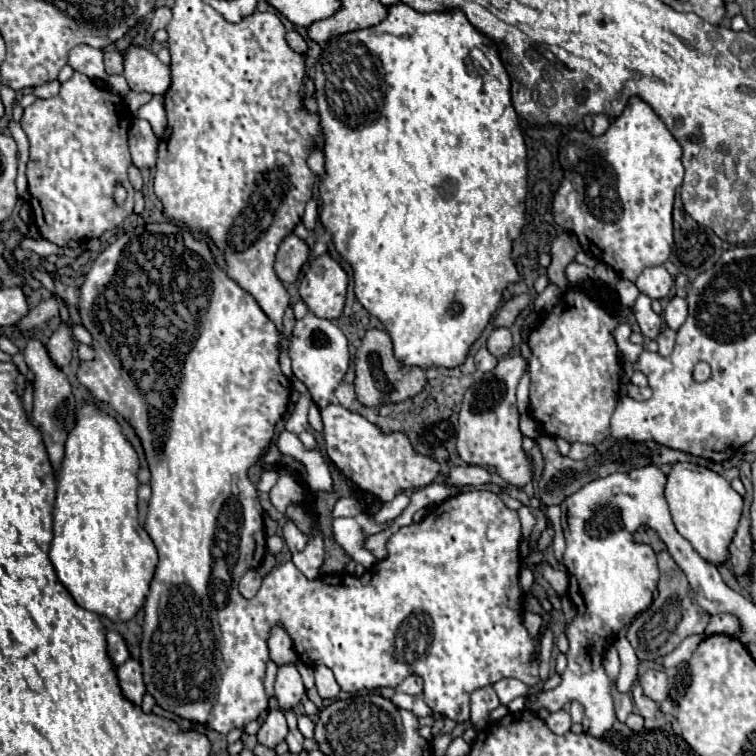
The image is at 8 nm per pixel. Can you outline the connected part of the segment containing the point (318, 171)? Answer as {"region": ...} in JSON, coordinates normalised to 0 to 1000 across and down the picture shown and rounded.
{"region":[[[422,198],[411,201],[406,217],[409,217],[409,222],[411,222],[411,228],[414,228],[417,233],[425,235],[425,233],[430,230],[430,206],[427,206],[427,201],[422,201]]]}

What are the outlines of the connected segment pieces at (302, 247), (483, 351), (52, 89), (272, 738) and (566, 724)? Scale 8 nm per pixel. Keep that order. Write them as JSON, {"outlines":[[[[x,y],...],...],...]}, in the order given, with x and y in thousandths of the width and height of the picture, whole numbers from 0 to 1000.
{"outlines":[[[[382,310],[372,320],[366,341],[364,341],[364,360],[366,360],[369,370],[380,373],[380,376],[390,373],[401,349],[406,347],[406,341],[409,341],[409,325],[390,310]]],[[[634,460],[634,466],[628,468],[628,484],[631,484],[631,489],[636,489],[636,492],[649,489],[649,487],[655,484],[655,479],[657,479],[657,474],[649,471],[644,460]]],[[[70,106],[70,108],[62,108],[62,111],[54,111],[54,114],[46,114],[44,116],[44,124],[46,130],[67,130],[78,122],[81,110],[78,106]]],[[[356,939],[353,952],[348,955],[348,960],[340,968],[340,979],[343,984],[351,984],[356,989],[364,989],[377,974],[380,974],[380,955],[372,939]]],[[[737,939],[724,950],[724,960],[734,968],[734,971],[747,971],[755,963],[755,947],[750,939]]]]}

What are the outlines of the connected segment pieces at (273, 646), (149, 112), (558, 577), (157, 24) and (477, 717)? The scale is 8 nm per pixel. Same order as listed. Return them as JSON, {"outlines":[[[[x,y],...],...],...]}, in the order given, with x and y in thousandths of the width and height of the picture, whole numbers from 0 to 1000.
{"outlines":[[[[361,828],[358,839],[356,839],[356,862],[358,862],[358,873],[372,881],[374,876],[393,876],[393,862],[388,857],[385,841],[372,831],[372,828]]],[[[204,126],[202,132],[200,132],[197,138],[192,138],[192,140],[187,140],[176,153],[179,153],[179,156],[192,156],[192,159],[200,164],[205,180],[210,183],[210,180],[218,175],[221,167],[217,127]]],[[[724,746],[724,749],[718,749],[718,762],[721,762],[721,767],[724,767],[734,780],[737,780],[739,788],[750,786],[753,765],[750,765],[747,757],[739,757],[739,754],[734,754],[734,751],[729,751],[729,749]]],[[[205,11],[202,24],[200,24],[200,34],[197,34],[197,40],[194,40],[194,50],[200,53],[202,42],[210,40],[210,37],[218,37],[224,26],[226,26],[226,13],[224,13],[224,11]]],[[[652,907],[634,910],[628,913],[628,918],[623,918],[623,955],[628,958],[628,966],[636,966],[644,960],[644,944],[655,939],[660,931],[663,929]]]]}

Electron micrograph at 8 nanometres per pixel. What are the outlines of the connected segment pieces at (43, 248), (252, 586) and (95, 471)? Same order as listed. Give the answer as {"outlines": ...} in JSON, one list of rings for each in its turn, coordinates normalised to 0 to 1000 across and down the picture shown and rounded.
{"outlines":[[[[30,317],[28,323],[25,323],[25,328],[33,328],[33,331],[41,331],[44,333],[49,333],[52,339],[65,339],[65,336],[75,336],[75,339],[81,339],[83,336],[83,331],[78,328],[78,325],[73,325],[73,323],[67,323],[67,320],[62,320],[62,317]]],[[[327,754],[316,770],[316,786],[321,791],[335,791],[345,775],[345,762],[337,754]]],[[[112,532],[99,542],[99,563],[86,582],[86,606],[75,630],[75,661],[70,669],[70,720],[65,738],[83,775],[99,796],[149,823],[171,820],[189,802],[197,770],[208,749],[208,728],[194,704],[181,690],[181,635],[184,603],[165,579],[157,558],[123,532]]]]}

